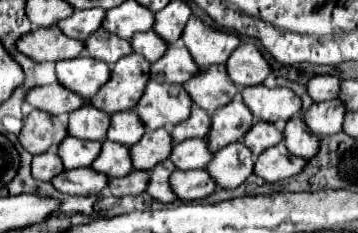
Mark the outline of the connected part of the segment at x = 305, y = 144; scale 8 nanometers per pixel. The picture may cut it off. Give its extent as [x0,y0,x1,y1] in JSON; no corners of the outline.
[283,114,319,160]

